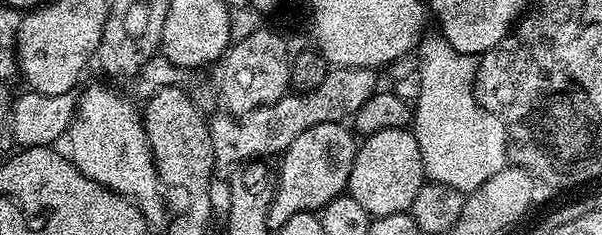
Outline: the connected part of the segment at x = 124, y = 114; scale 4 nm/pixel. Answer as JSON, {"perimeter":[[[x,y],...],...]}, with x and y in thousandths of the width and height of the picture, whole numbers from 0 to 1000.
{"perimeter":[[[156,366],[143,404],[135,404],[113,557],[115,587],[113,668],[135,740],[204,826],[231,885],[271,872],[262,723],[229,451],[223,455],[213,421],[176,366]]]}

